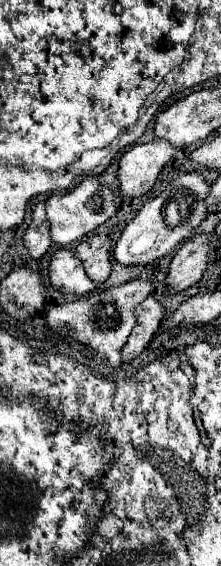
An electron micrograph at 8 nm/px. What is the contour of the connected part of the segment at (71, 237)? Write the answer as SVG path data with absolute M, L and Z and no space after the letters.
M86 178L82 180L74 190L66 194L52 194L46 202L46 214L50 220L50 236L56 244L70 244L76 240L82 240L86 234L96 230L100 224L104 224L108 218L112 218L122 204L122 194L116 186L102 184L98 178Z

